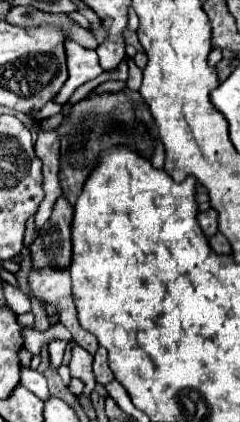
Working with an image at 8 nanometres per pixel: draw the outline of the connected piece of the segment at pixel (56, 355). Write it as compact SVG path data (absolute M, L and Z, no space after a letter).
M54 339L54 341L48 345L48 351L50 351L50 365L52 365L52 369L58 369L58 367L60 367L64 349L66 349L66 341L60 341L60 339Z

